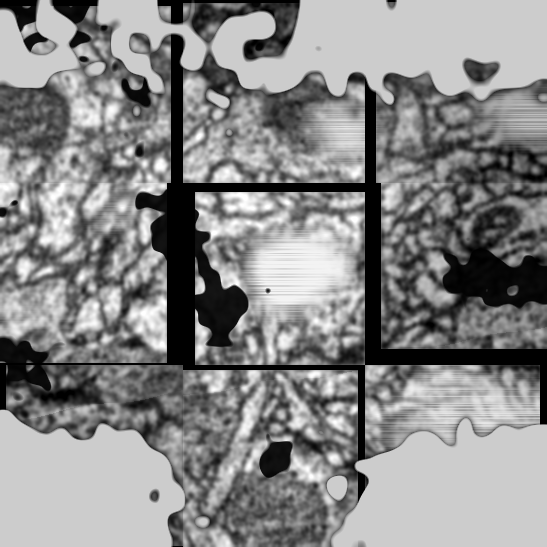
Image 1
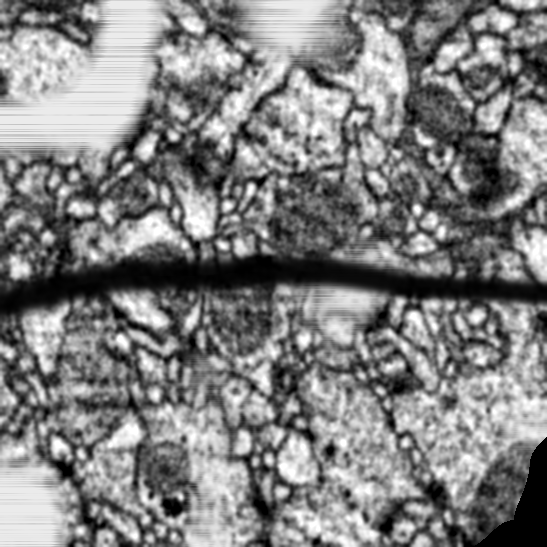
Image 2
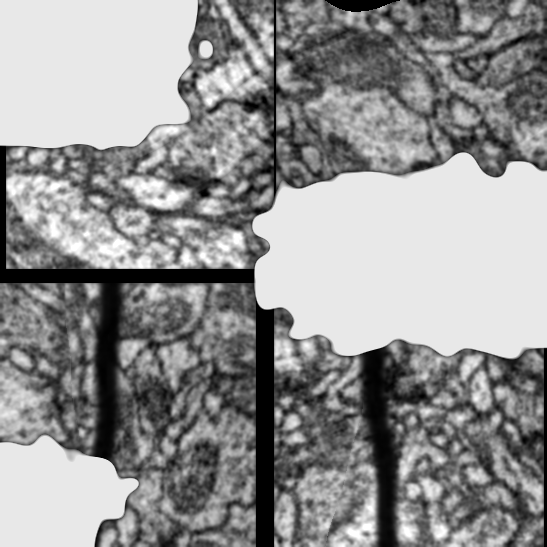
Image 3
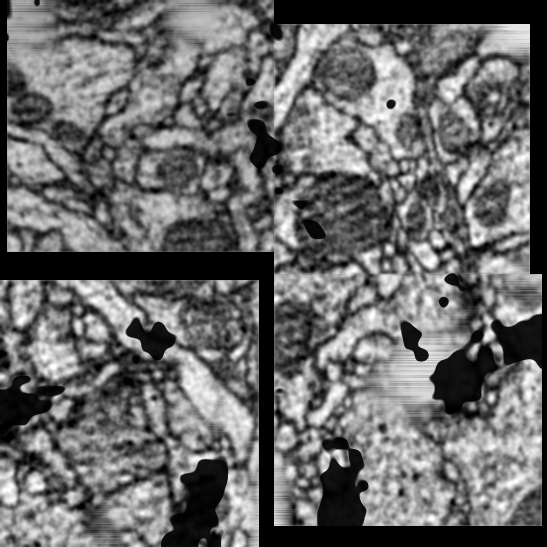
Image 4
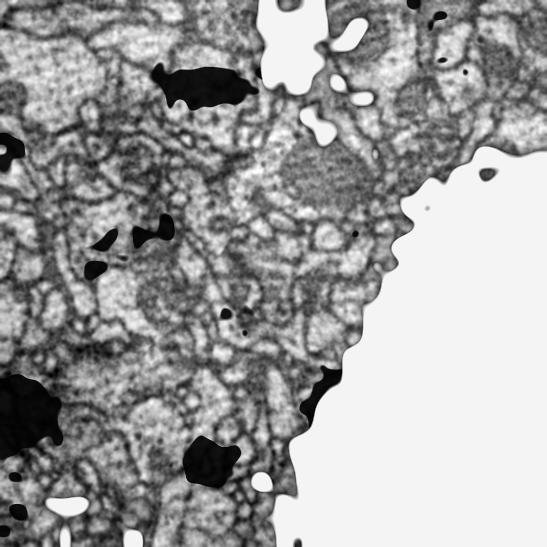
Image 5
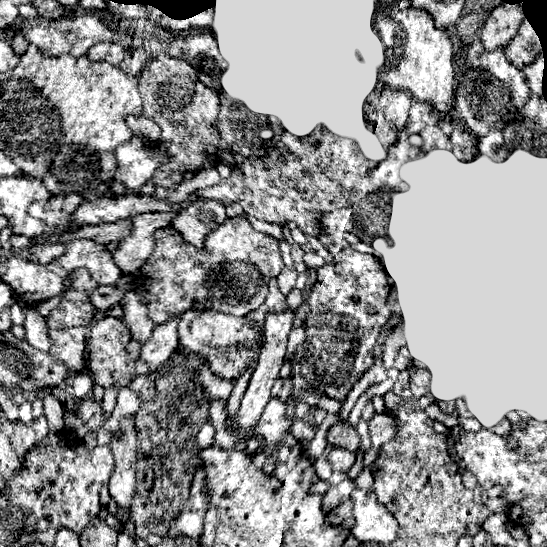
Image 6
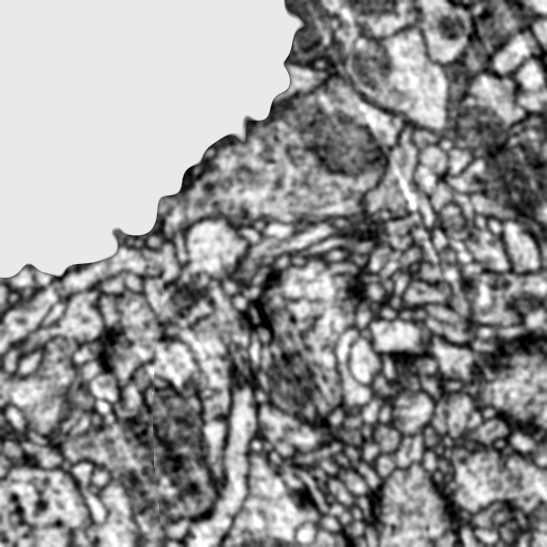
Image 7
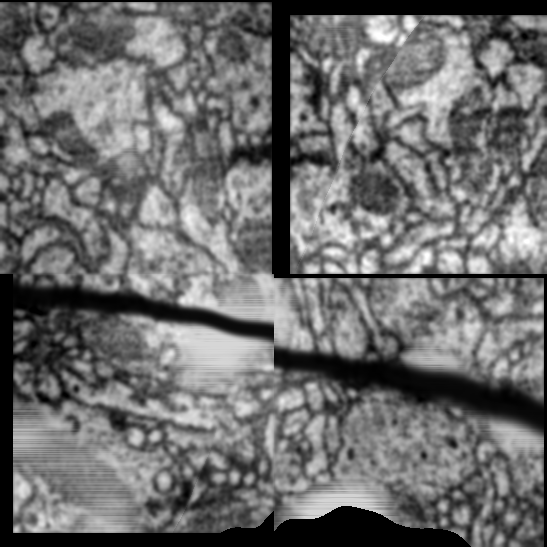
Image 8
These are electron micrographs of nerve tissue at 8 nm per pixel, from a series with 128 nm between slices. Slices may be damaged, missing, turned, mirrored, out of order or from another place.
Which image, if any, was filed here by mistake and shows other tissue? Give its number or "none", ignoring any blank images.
none

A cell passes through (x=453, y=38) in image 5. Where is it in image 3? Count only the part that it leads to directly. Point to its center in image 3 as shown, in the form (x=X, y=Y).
(x=128, y=351)

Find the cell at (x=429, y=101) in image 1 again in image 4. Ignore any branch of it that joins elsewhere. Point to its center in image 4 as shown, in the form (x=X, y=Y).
(x=366, y=137)

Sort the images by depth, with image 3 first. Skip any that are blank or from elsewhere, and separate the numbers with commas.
3, 8, 5, 4, 2, 6, 7, 1

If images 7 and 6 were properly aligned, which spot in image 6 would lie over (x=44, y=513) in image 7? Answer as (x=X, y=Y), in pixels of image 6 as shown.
(x=78, y=485)

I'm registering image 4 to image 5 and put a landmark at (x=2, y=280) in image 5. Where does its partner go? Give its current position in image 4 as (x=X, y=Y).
(x=38, y=307)

